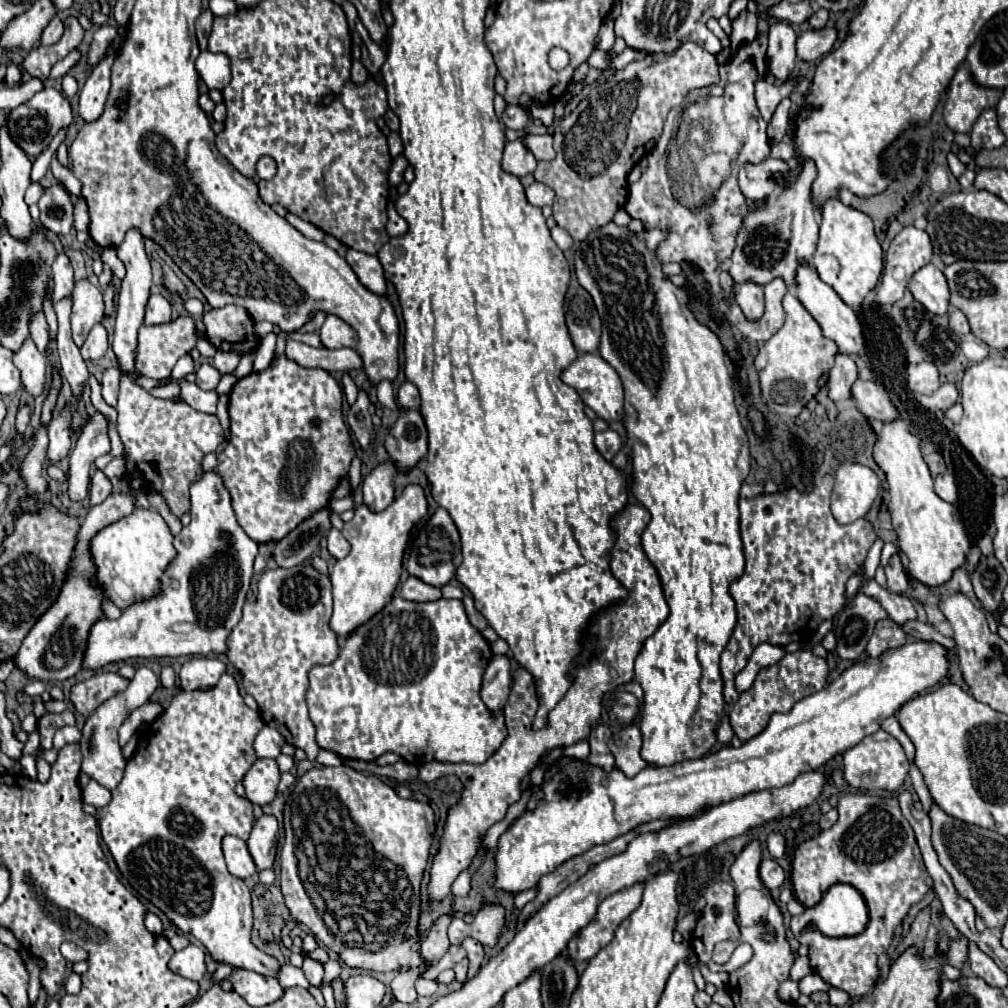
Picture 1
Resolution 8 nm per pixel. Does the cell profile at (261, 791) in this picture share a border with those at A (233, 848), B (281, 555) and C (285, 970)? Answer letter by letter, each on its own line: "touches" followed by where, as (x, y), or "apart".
A: apart
B: apart
C: apart

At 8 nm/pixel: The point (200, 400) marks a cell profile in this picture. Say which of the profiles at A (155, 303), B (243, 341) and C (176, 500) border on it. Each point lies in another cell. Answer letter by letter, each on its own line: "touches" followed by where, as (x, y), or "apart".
A: apart
B: apart
C: touches (194, 407)

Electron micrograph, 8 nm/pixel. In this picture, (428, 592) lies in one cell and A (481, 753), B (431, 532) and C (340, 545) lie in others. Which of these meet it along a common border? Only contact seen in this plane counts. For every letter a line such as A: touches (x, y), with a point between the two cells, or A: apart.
A: touches (416, 601)
B: touches (425, 581)
C: apart

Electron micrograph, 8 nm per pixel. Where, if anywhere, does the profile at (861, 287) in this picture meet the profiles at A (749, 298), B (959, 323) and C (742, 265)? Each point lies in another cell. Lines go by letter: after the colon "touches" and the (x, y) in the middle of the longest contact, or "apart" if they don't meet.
A: apart
B: apart
C: touches (818, 236)

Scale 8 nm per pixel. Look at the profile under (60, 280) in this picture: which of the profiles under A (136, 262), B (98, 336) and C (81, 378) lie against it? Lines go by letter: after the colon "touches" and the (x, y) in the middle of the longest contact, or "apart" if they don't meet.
A: apart
B: apart
C: touches (62, 299)

